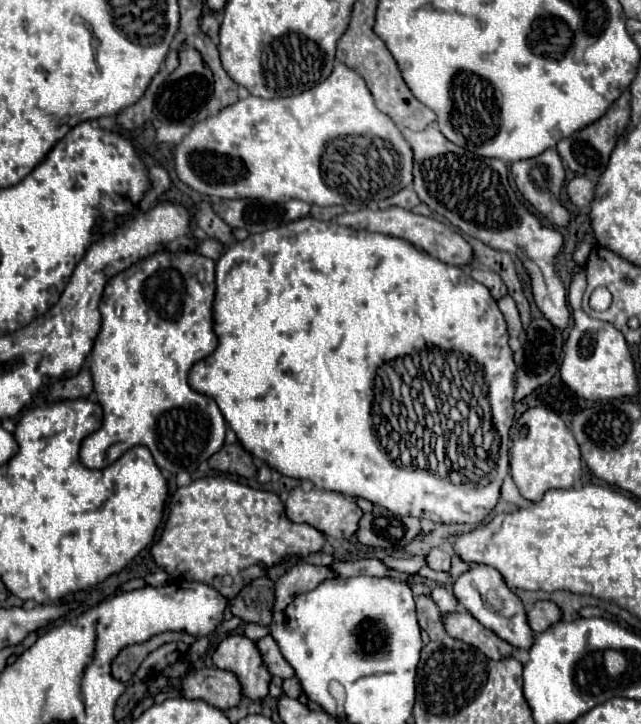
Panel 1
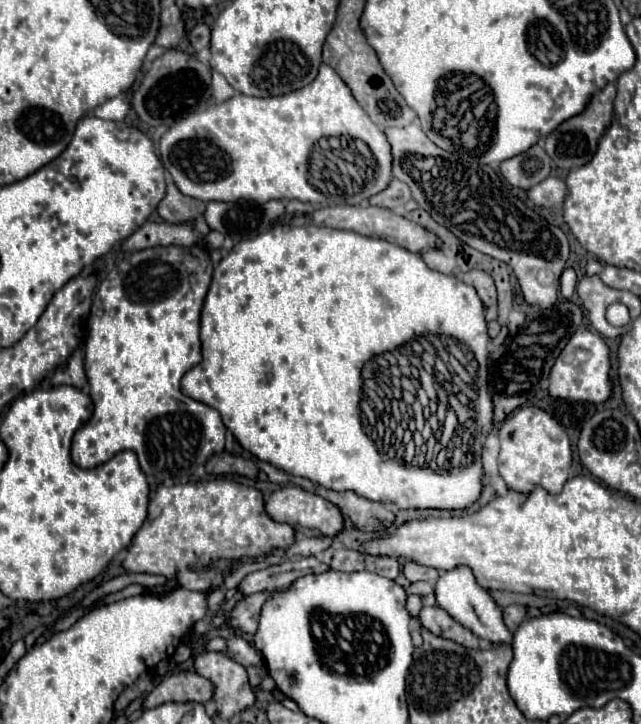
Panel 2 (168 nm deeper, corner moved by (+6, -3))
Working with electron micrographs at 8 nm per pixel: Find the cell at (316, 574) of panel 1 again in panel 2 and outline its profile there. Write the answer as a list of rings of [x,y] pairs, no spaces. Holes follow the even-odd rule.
[[[263,590],[263,592],[255,592],[251,596],[241,598],[231,612],[231,628],[243,630],[247,634],[255,634],[255,630],[259,626],[259,616],[261,616],[263,604],[271,596],[273,596],[271,590]]]

